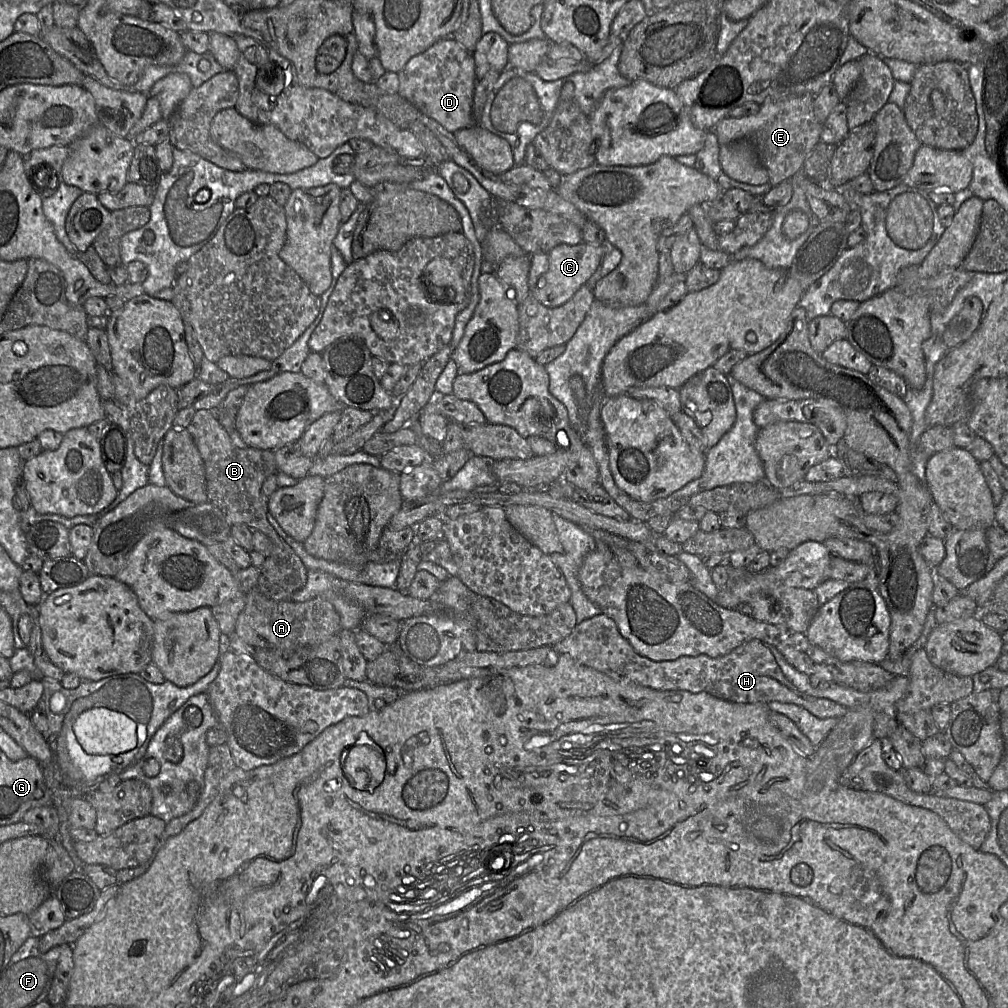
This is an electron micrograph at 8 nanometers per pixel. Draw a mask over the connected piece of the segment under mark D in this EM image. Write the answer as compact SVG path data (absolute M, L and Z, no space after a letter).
M452 37L441 39L410 58L398 72L398 77L398 94L448 131L454 133L477 124L473 111L474 91L478 81L474 57Z

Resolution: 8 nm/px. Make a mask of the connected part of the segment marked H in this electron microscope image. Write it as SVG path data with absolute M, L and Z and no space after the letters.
M600 613L576 624L567 637L551 647L557 653L568 654L578 663L604 672L616 680L630 681L656 690L707 692L735 703L793 703L821 719L839 719L848 711L848 708L832 700L799 691L783 674L769 645L759 639L752 639L716 658L702 654L657 662L638 654L621 635L614 620Z

